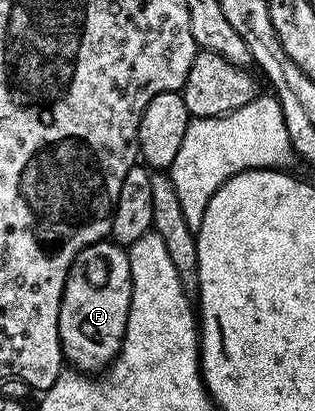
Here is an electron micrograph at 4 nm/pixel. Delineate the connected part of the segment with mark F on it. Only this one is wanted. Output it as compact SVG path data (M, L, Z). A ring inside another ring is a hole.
M102 241L87 245L69 266L59 309L59 337L61 353L74 368L82 373L101 373L121 352L125 326L129 320L129 306L133 296L133 274L129 268L129 252L120 243Z

